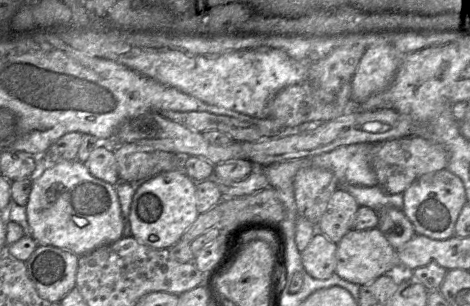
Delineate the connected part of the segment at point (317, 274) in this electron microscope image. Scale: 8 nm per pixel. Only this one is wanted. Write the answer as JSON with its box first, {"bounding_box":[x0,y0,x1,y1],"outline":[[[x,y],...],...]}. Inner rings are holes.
{"bounding_box":[301,231,336,280],"outline":[[[317,231],[308,246],[301,252],[306,272],[315,279],[326,280],[335,273],[336,243]]]}

